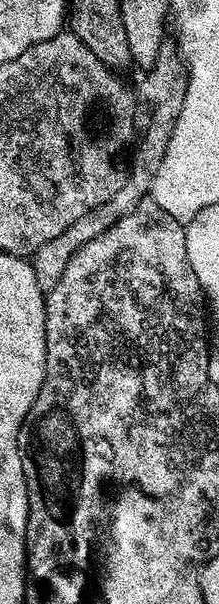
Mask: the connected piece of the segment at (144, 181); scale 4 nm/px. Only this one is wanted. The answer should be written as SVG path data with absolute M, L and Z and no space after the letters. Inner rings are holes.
M163 49L158 55L158 60L145 72L146 75L138 83L138 88L133 88L134 109L132 112L132 131L136 138L132 143L132 150L128 155L128 170L125 172L120 189L104 205L84 213L80 221L72 221L60 237L52 237L52 241L44 241L40 249L36 249L32 256L32 266L36 273L36 285L40 285L42 292L51 291L64 273L68 261L88 241L100 237L104 229L116 225L120 217L124 217L131 209L137 207L150 194L150 182L158 168L158 161L164 157L168 149L168 141L172 137L174 122L186 92L186 75L180 70L180 59L177 54L169 55L169 50ZM138 135L138 140L137 139ZM134 147L134 152L133 151ZM130 167L130 172L129 172Z

